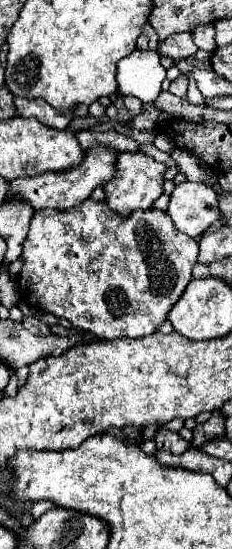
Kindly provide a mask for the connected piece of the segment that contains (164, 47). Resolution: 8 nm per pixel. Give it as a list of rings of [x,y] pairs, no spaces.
[[[177,33],[177,35],[169,37],[167,41],[159,43],[159,53],[173,57],[175,61],[191,57],[191,55],[195,55],[195,51],[197,51],[197,45],[193,43],[191,33]]]

